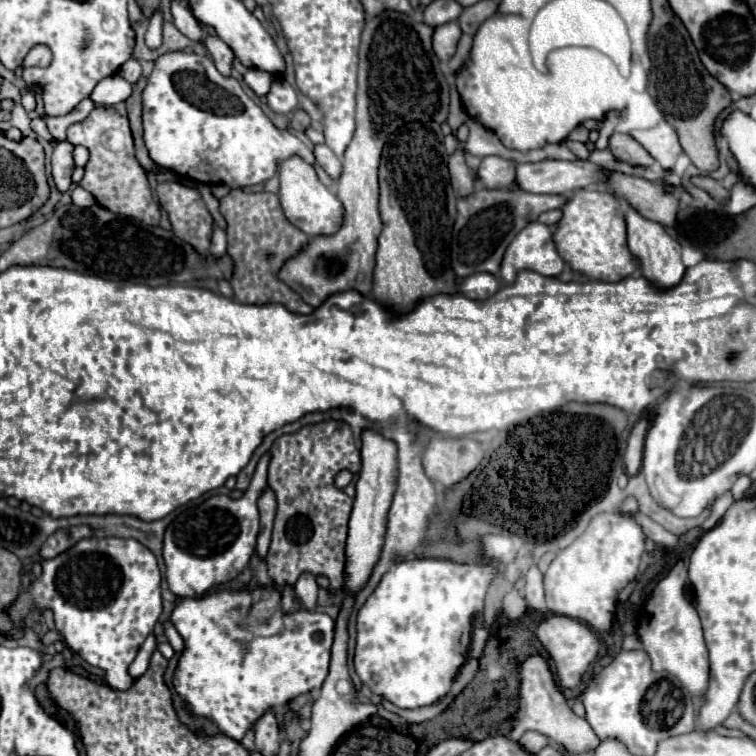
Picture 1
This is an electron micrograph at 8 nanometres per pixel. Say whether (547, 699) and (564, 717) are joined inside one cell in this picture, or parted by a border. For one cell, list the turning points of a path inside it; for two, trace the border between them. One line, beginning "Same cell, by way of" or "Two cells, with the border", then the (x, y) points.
Same cell, by way of (551, 706)

